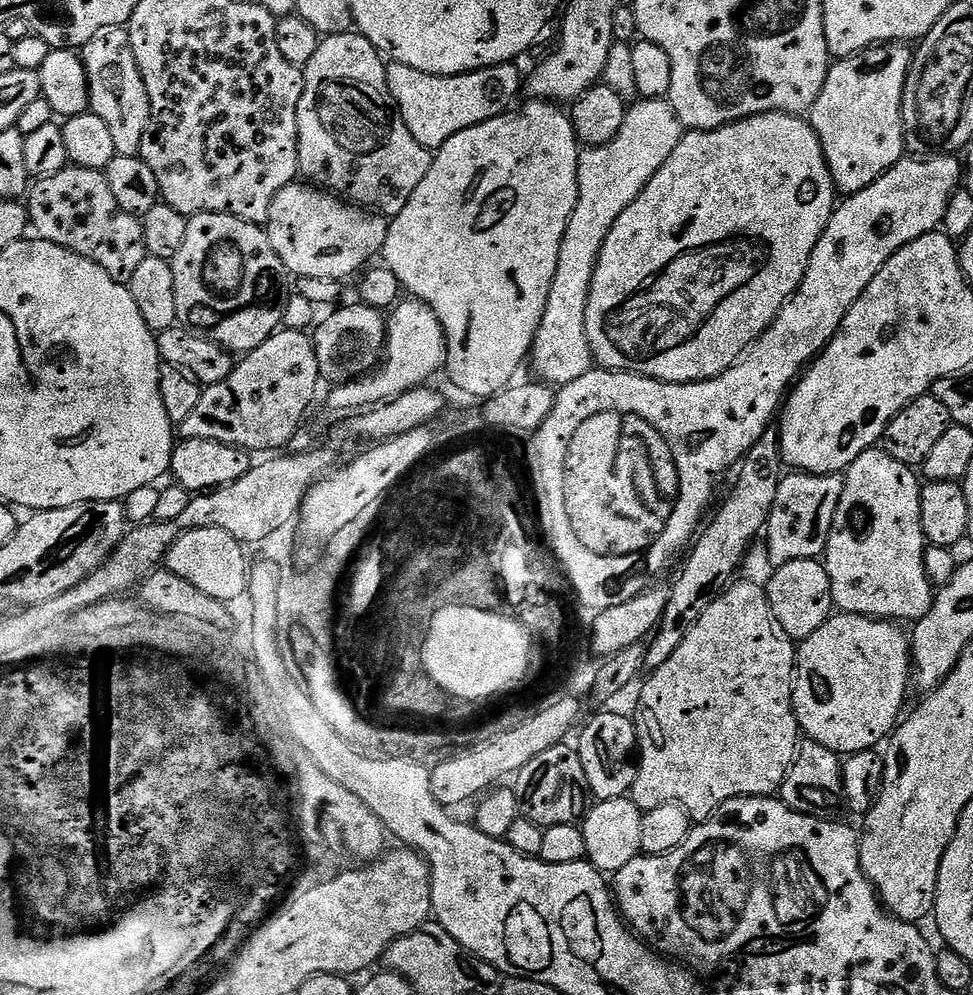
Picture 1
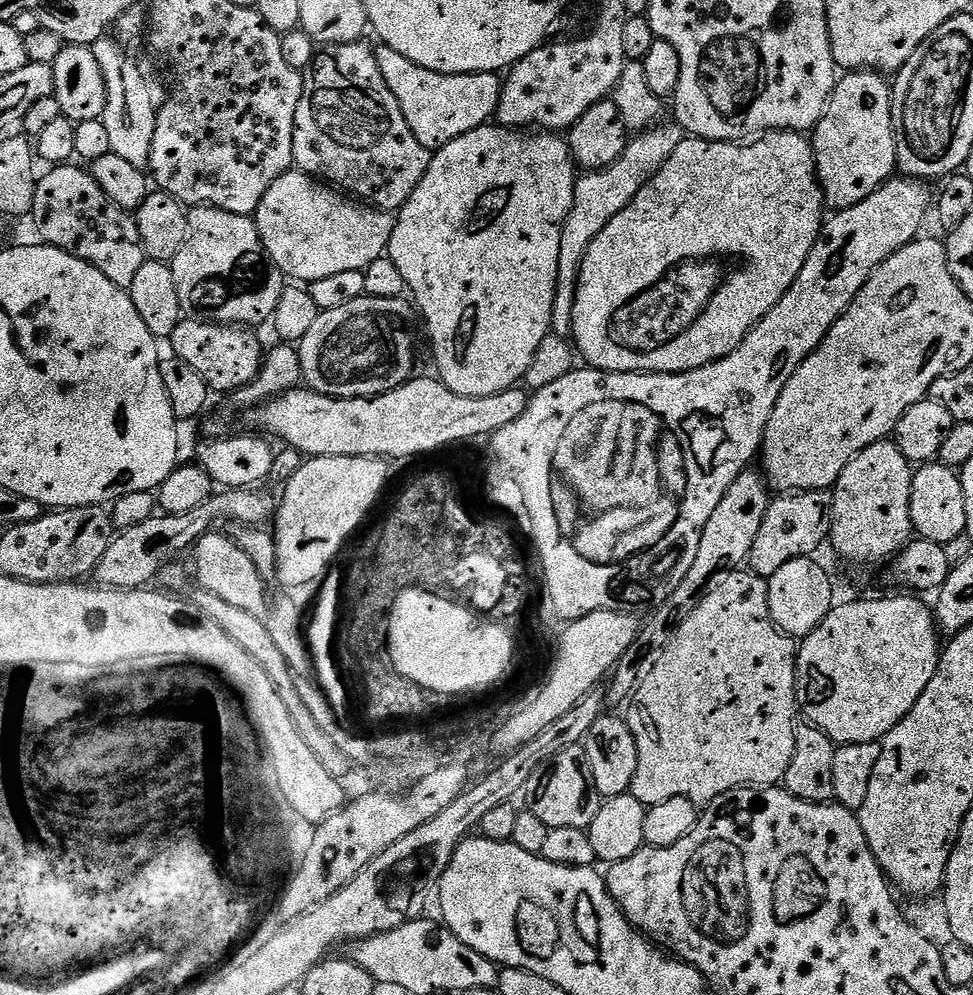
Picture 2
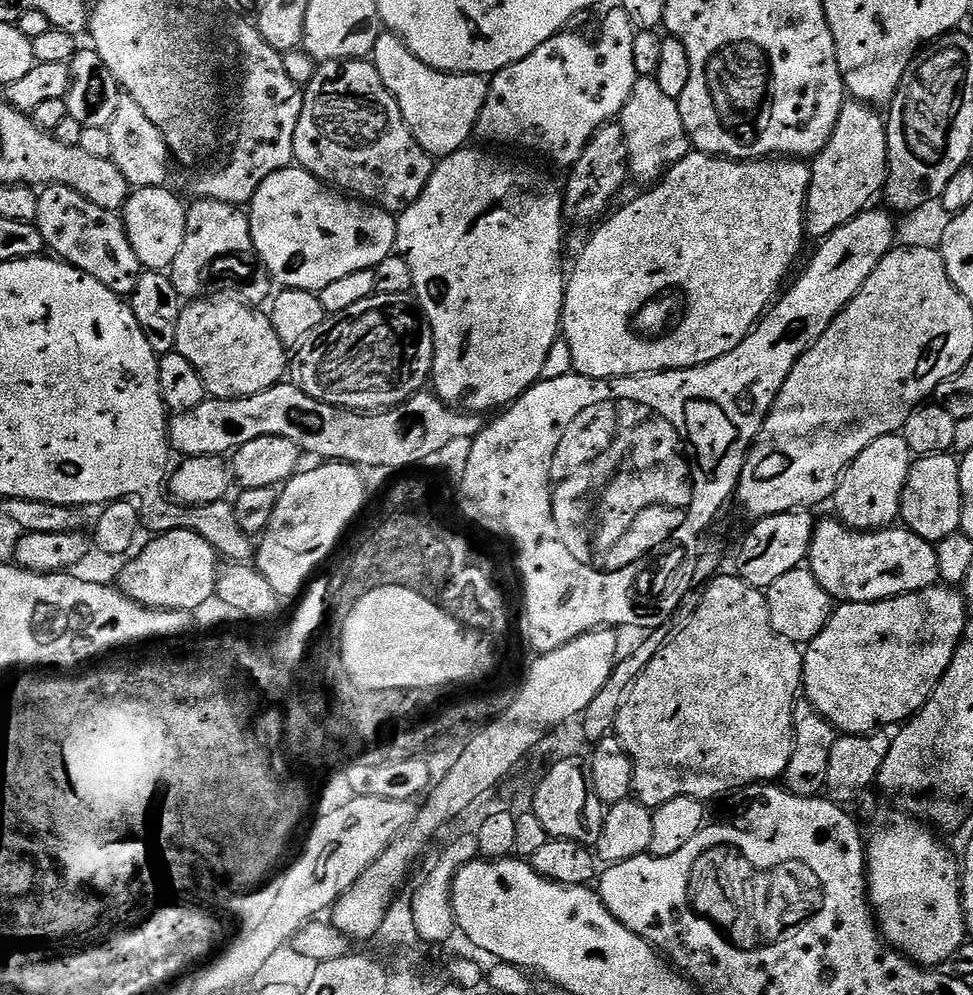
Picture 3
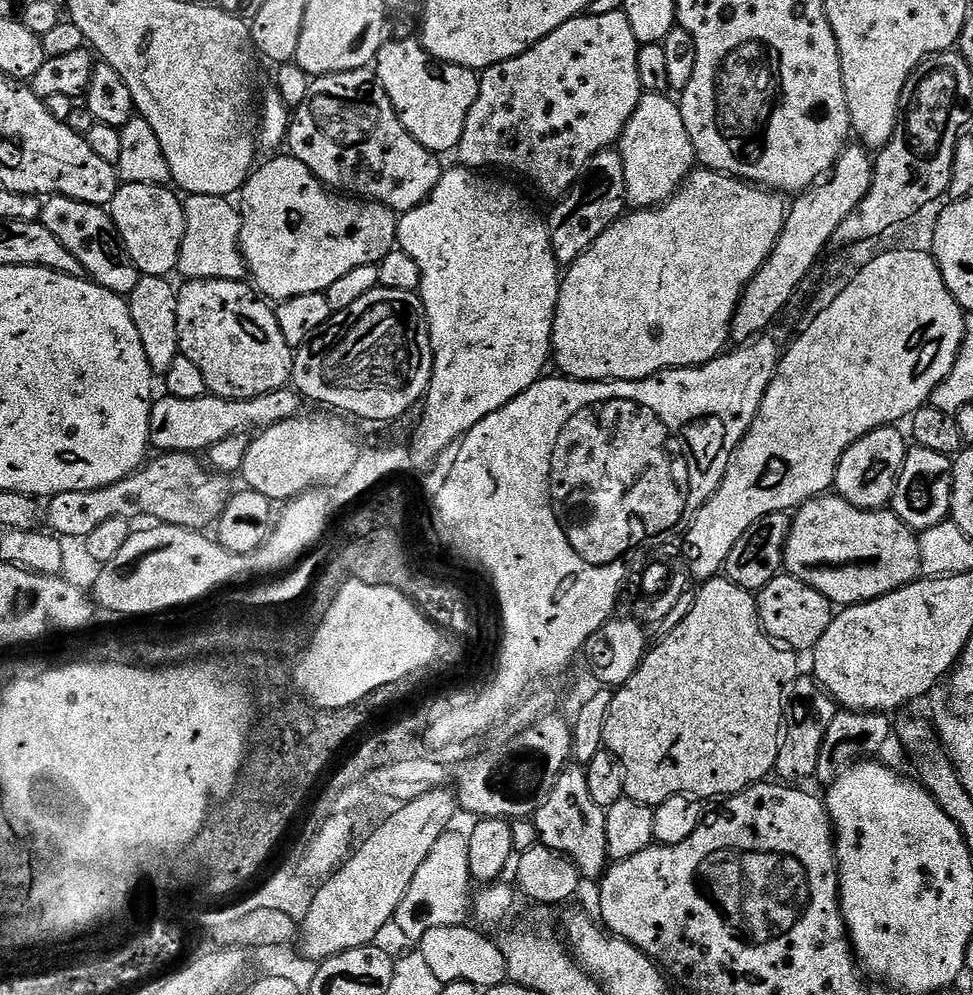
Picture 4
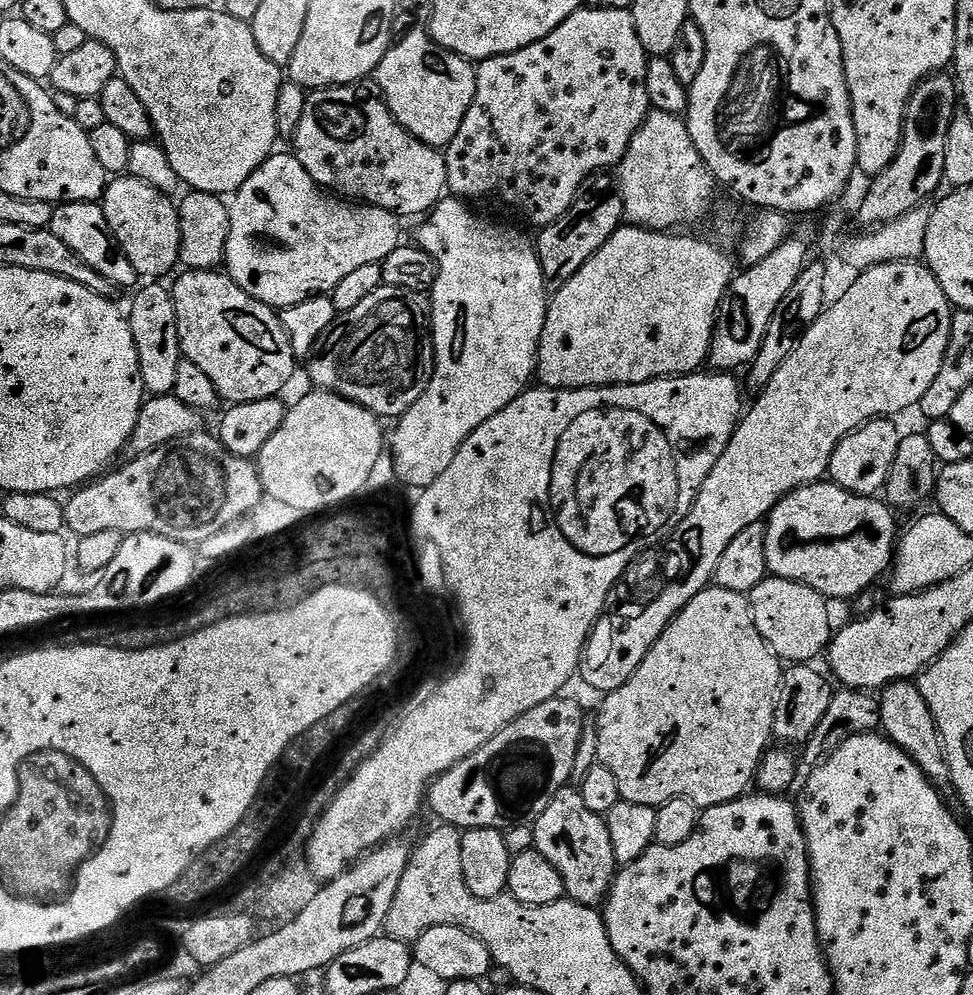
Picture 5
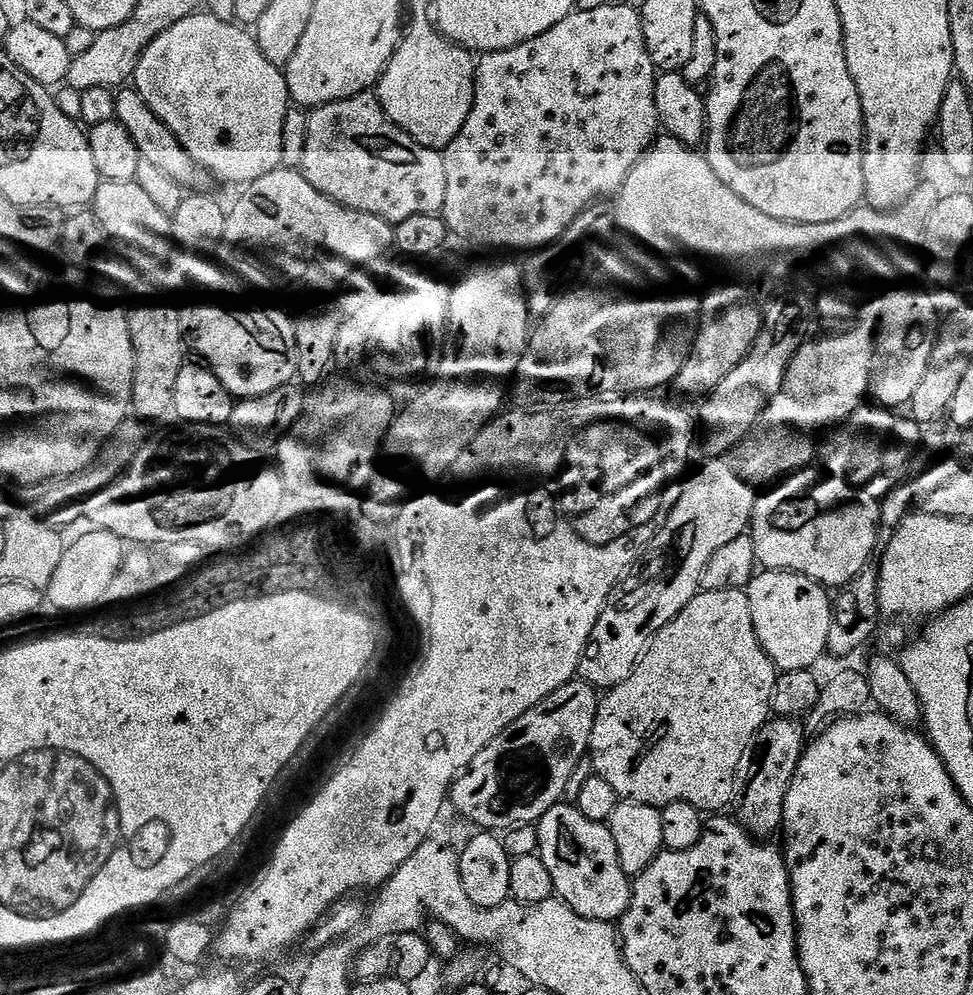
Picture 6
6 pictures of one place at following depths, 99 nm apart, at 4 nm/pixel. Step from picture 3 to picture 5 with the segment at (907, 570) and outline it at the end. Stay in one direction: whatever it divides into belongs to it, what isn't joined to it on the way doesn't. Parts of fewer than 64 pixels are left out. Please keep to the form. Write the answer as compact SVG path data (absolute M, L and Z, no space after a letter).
M831 482L802 486L783 496L766 517L766 562L769 573L783 580L810 586L829 601L848 600L866 591L883 572L885 575L891 569L898 547L898 531L893 515L893 509L876 496L854 494Z

